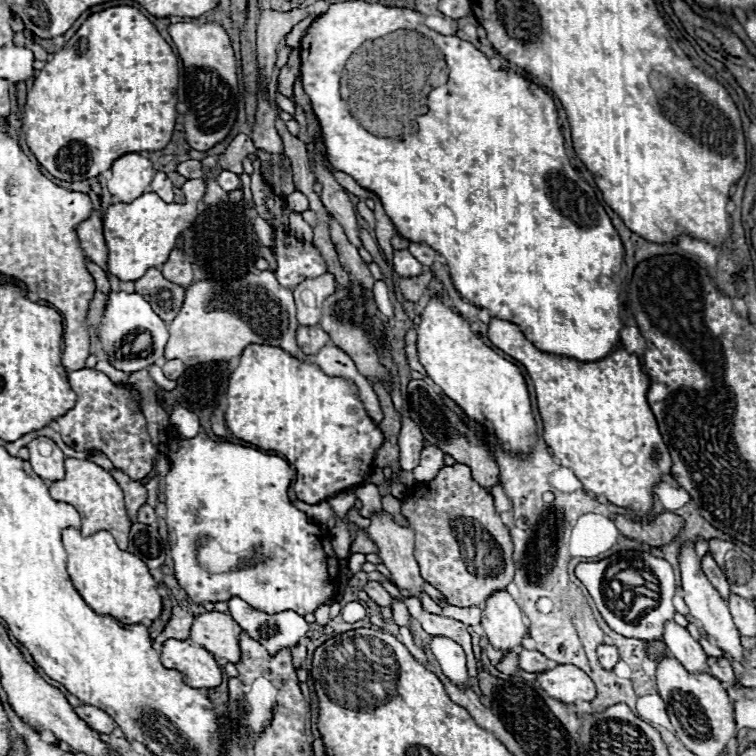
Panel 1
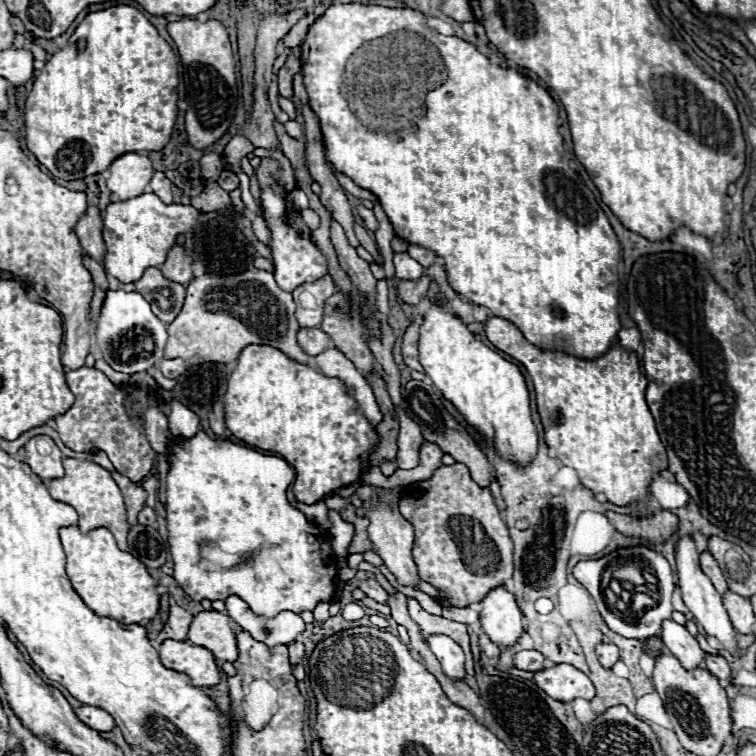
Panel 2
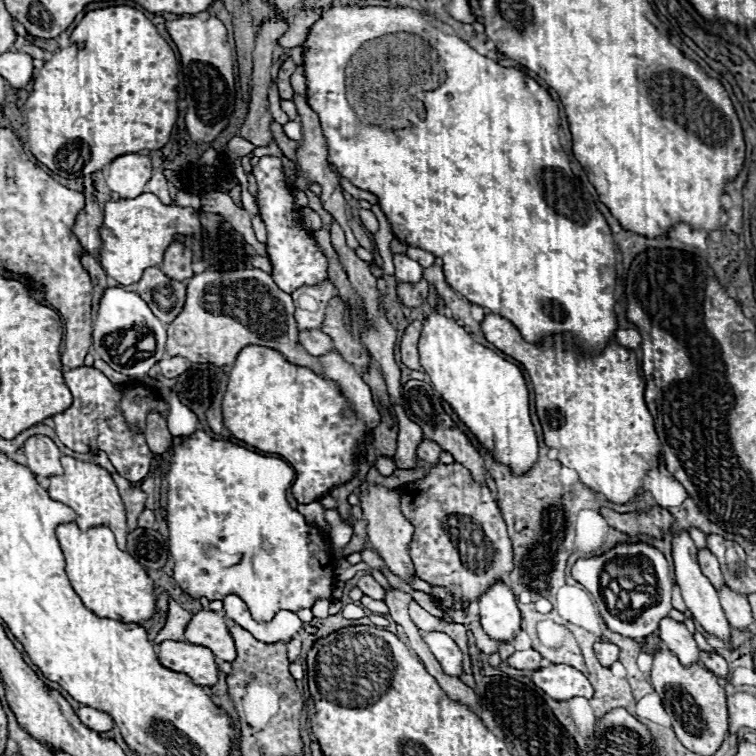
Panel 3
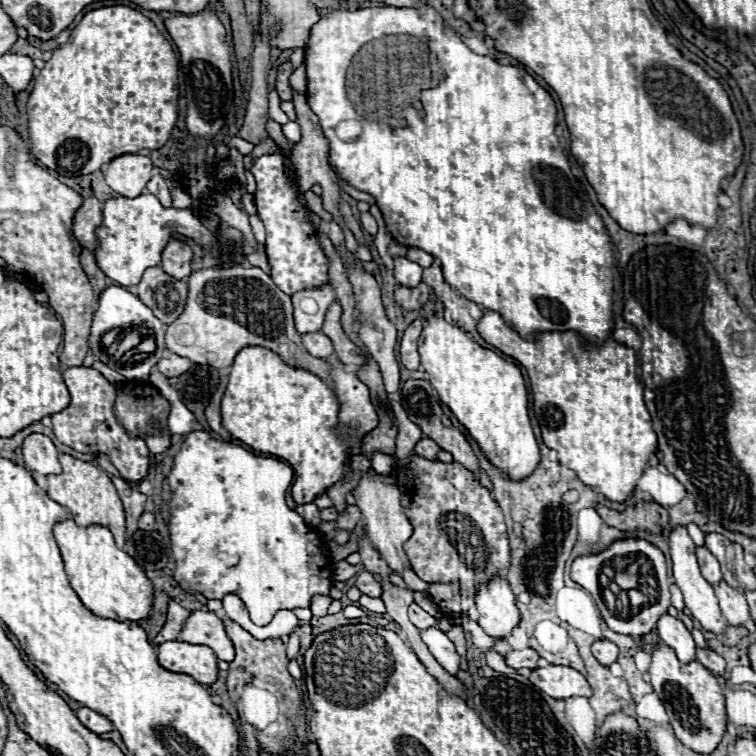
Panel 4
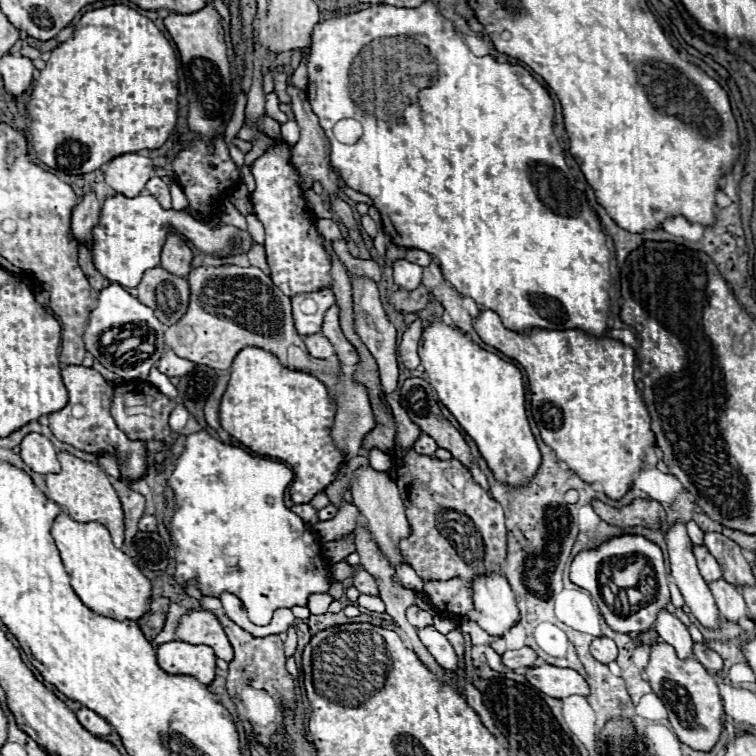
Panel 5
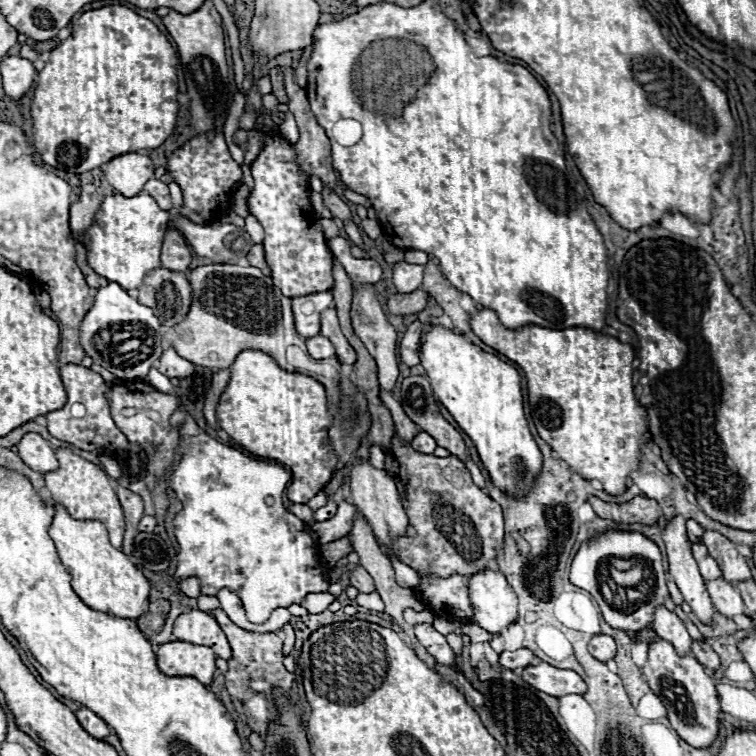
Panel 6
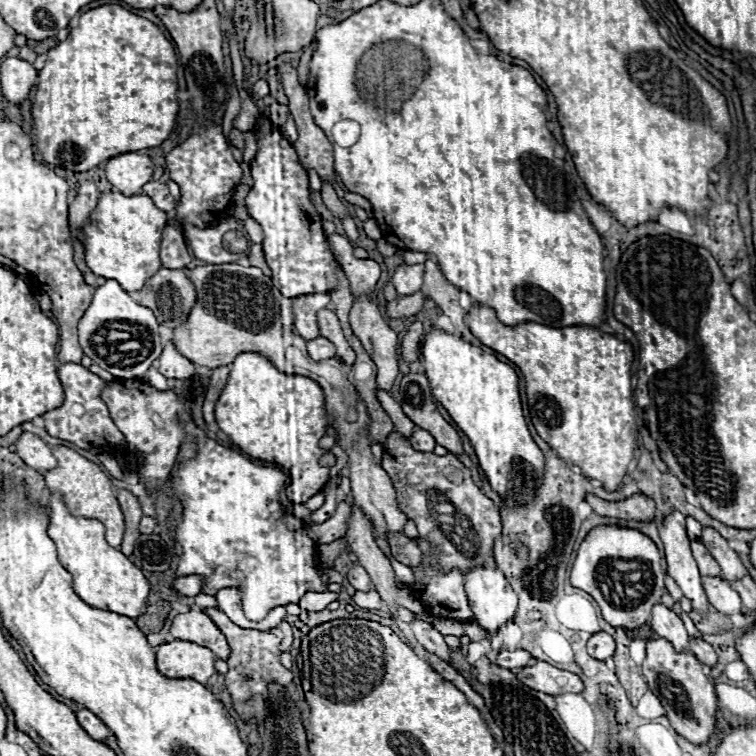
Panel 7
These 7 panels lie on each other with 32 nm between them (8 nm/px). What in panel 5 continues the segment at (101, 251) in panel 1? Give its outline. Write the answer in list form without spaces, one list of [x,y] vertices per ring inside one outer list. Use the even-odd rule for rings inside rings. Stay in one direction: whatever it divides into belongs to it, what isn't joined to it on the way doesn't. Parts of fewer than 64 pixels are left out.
[[[92,188],[84,194],[82,202],[72,212],[72,234],[76,240],[88,248],[92,248],[92,228],[100,222],[102,202],[94,196]]]

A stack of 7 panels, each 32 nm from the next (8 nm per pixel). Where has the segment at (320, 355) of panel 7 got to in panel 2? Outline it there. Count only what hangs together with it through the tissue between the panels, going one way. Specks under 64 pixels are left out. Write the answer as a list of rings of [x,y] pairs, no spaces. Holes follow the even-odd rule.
[[[300,328],[298,330],[298,344],[310,356],[316,356],[326,348],[332,348],[330,336],[326,336],[326,332],[322,332],[320,328]]]

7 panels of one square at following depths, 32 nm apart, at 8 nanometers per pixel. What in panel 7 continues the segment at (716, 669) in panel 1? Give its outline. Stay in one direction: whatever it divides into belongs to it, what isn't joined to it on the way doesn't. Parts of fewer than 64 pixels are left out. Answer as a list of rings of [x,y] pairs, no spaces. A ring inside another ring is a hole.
[[[690,638],[690,652],[706,666],[714,668],[718,664],[718,656],[712,650],[712,646],[708,642],[704,642],[702,638]]]

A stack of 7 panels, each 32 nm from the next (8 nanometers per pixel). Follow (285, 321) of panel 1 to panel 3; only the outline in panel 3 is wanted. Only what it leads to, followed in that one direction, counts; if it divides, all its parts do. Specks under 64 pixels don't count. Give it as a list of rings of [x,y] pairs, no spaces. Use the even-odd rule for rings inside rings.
[[[260,268],[212,272],[206,270],[188,280],[186,304],[168,326],[168,356],[180,356],[192,364],[232,364],[238,352],[250,344],[268,346],[286,356],[288,362],[308,366],[322,374],[320,364],[298,344],[298,326],[294,320],[292,296],[282,292],[268,272]],[[250,314],[250,322],[248,322]]]

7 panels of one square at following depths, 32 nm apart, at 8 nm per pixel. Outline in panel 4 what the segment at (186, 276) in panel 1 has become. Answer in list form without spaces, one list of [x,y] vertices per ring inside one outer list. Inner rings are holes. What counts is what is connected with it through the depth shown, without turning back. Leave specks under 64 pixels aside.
[[[172,238],[162,252],[162,270],[174,276],[176,280],[186,280],[192,274],[190,260],[192,260],[192,250],[184,242]]]

